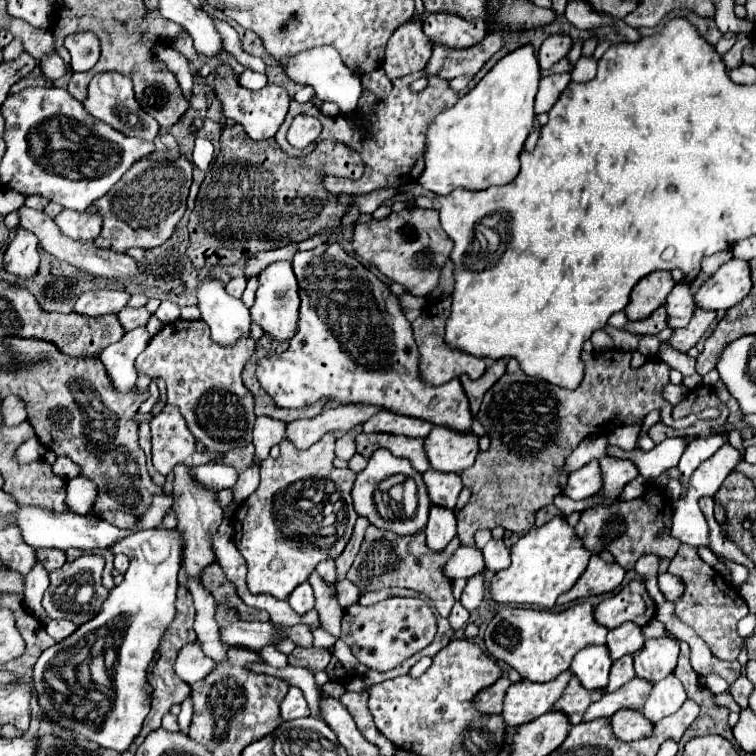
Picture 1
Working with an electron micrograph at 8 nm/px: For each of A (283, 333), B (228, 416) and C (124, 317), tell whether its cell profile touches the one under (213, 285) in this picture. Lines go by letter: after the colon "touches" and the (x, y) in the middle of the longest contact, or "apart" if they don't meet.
A: touches (250, 315)
B: touches (217, 341)
C: apart

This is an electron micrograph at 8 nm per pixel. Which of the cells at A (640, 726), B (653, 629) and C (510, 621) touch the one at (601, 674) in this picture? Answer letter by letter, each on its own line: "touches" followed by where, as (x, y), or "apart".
A: apart
B: apart
C: touches (581, 650)

